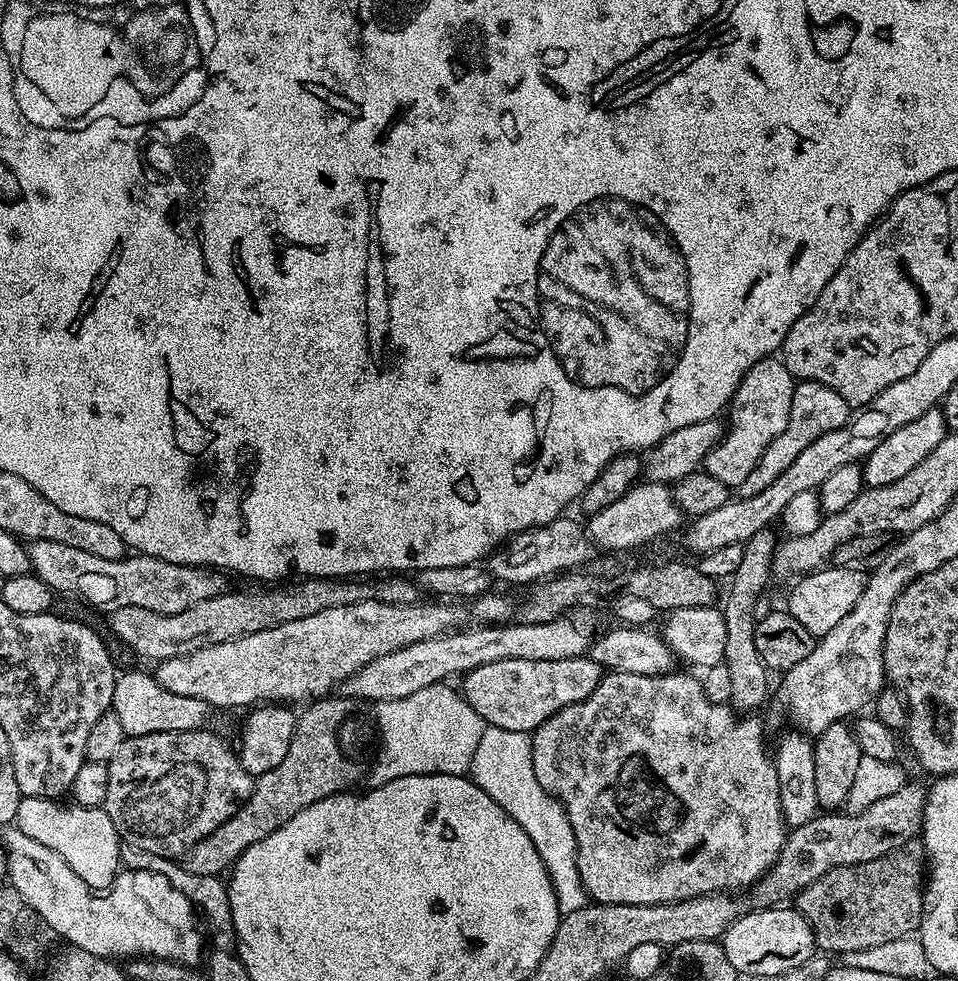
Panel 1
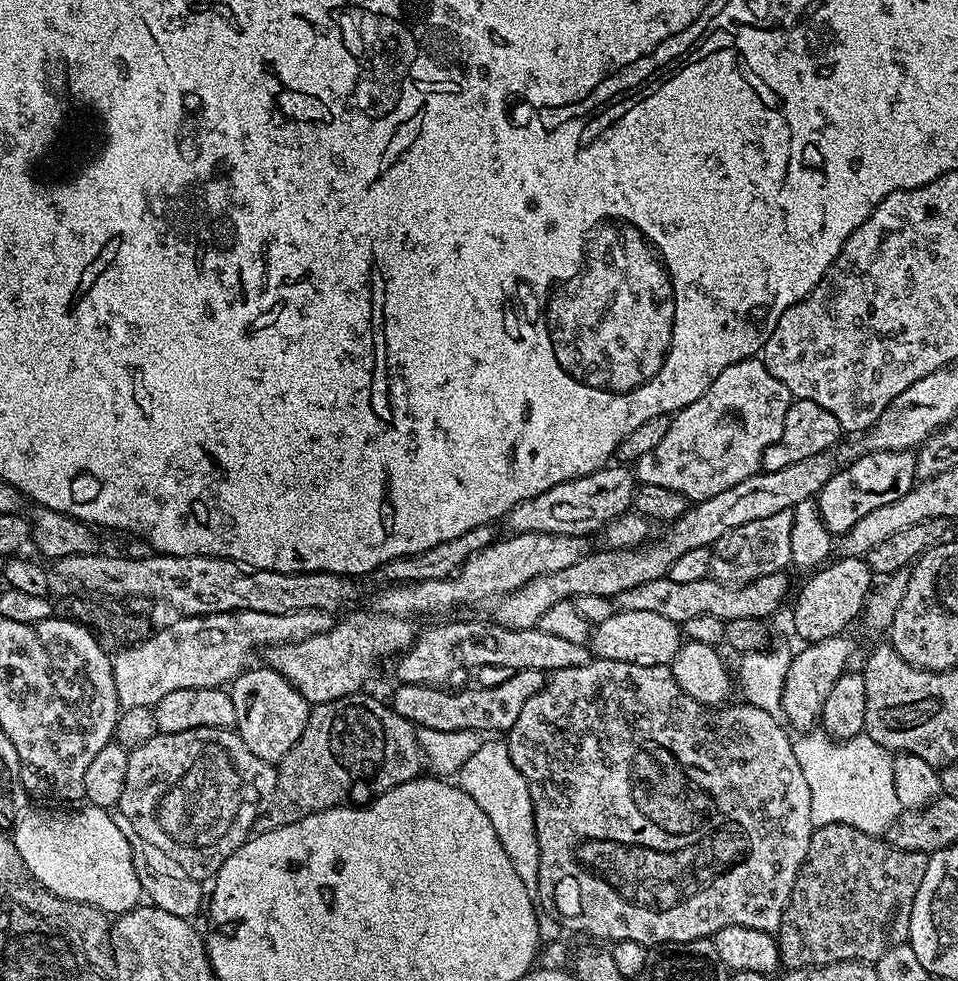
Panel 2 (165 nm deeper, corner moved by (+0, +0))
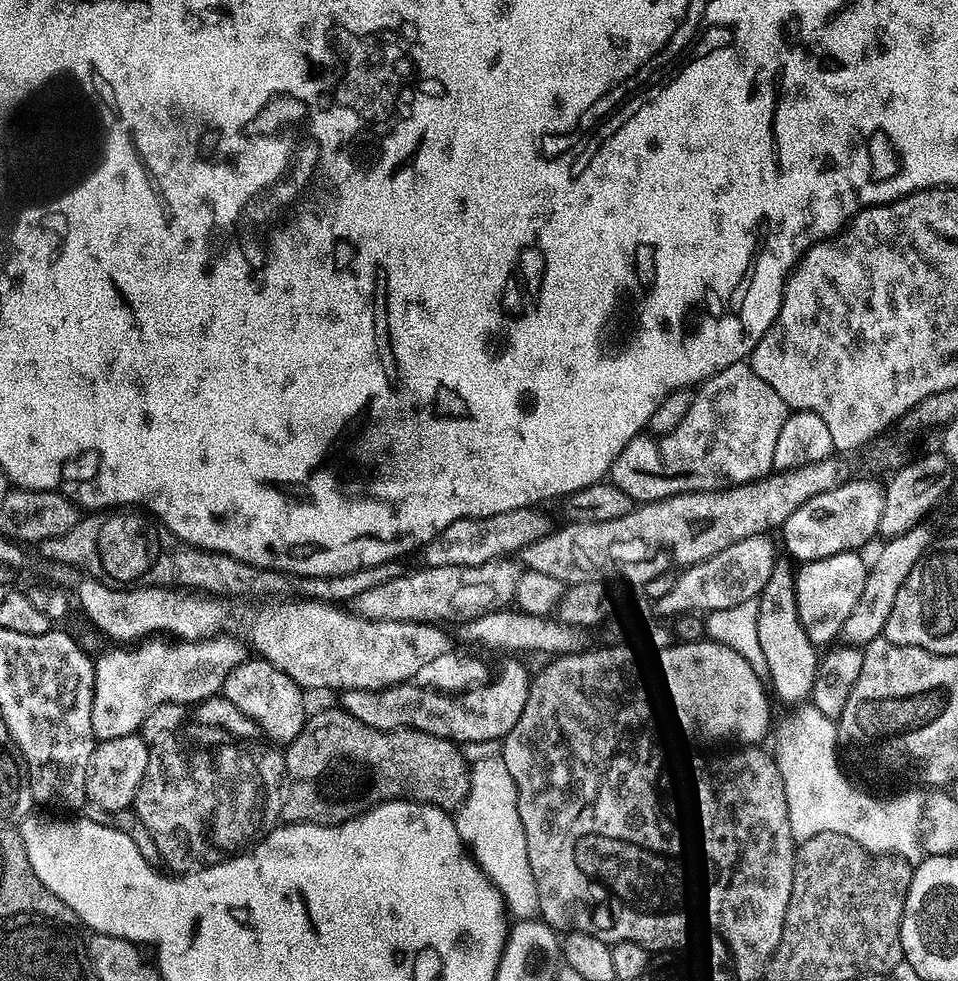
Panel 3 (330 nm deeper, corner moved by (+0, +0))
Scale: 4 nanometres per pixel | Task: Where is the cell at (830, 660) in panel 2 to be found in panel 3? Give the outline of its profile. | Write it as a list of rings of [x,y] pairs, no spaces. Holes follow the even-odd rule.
[[[924,522],[915,524],[910,530],[887,537],[883,541],[884,545],[881,546],[876,561],[871,561],[866,586],[862,586],[862,598],[858,598],[858,606],[854,606],[850,618],[846,618],[846,626],[842,633],[845,645],[866,646],[874,638],[881,636],[886,626],[886,618],[890,618],[890,610],[894,610],[894,598],[898,598],[902,582],[910,578],[910,570],[914,570],[914,566],[934,543],[934,535],[932,536],[926,525]]]

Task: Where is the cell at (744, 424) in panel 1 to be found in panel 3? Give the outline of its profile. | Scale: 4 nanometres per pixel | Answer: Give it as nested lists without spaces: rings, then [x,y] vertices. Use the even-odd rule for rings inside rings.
[[[751,363],[726,366],[726,370],[714,374],[695,389],[690,410],[677,428],[664,436],[641,434],[629,442],[612,464],[611,483],[630,494],[633,502],[647,502],[683,492],[717,492],[719,488],[760,480],[774,471],[774,450],[789,411],[788,404],[778,398],[774,386],[762,382],[762,378],[754,374]]]

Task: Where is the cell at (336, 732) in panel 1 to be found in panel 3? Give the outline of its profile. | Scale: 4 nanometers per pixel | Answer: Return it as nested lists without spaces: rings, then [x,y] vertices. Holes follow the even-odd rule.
[[[333,706],[305,719],[298,738],[294,738],[284,752],[284,771],[286,795],[282,800],[282,816],[287,823],[341,824],[388,800],[417,800],[436,808],[455,809],[466,791],[470,764],[451,740],[413,728],[374,730],[343,708]]]

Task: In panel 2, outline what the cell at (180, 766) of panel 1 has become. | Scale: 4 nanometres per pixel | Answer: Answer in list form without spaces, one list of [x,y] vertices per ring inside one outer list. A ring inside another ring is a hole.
[[[195,728],[178,734],[157,732],[150,742],[128,753],[126,786],[122,786],[118,812],[134,826],[141,841],[144,839],[162,855],[177,860],[184,867],[181,868],[183,875],[204,882],[215,877],[222,862],[250,839],[256,826],[258,805],[271,797],[275,788],[276,768],[262,758],[254,758],[246,742],[231,728]]]

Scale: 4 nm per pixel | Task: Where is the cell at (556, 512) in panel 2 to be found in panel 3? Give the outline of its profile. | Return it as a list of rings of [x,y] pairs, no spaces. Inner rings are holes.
[[[533,506],[510,510],[502,514],[490,514],[486,518],[462,518],[458,522],[450,522],[450,526],[446,526],[446,530],[442,530],[437,536],[430,538],[430,542],[426,542],[423,548],[419,549],[419,563],[426,568],[433,568],[434,566],[482,566],[491,560],[505,559],[509,554],[519,554],[523,548],[538,542],[553,531],[554,523],[552,524],[551,518],[540,511],[544,510]]]

